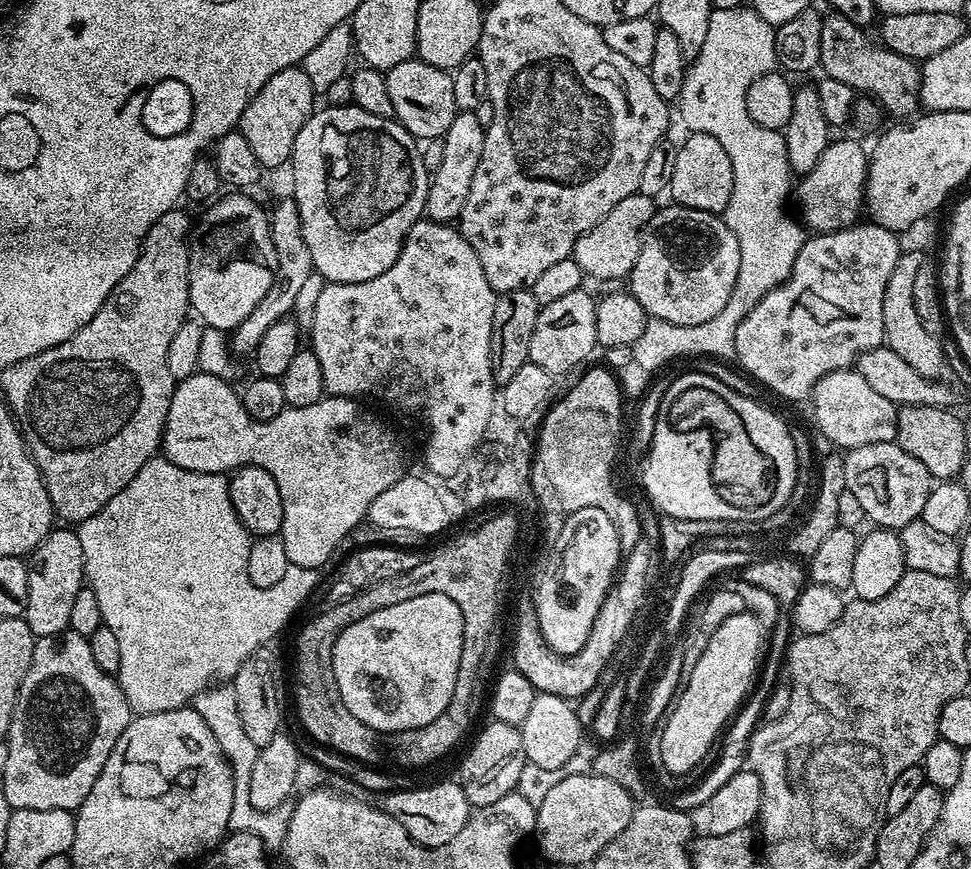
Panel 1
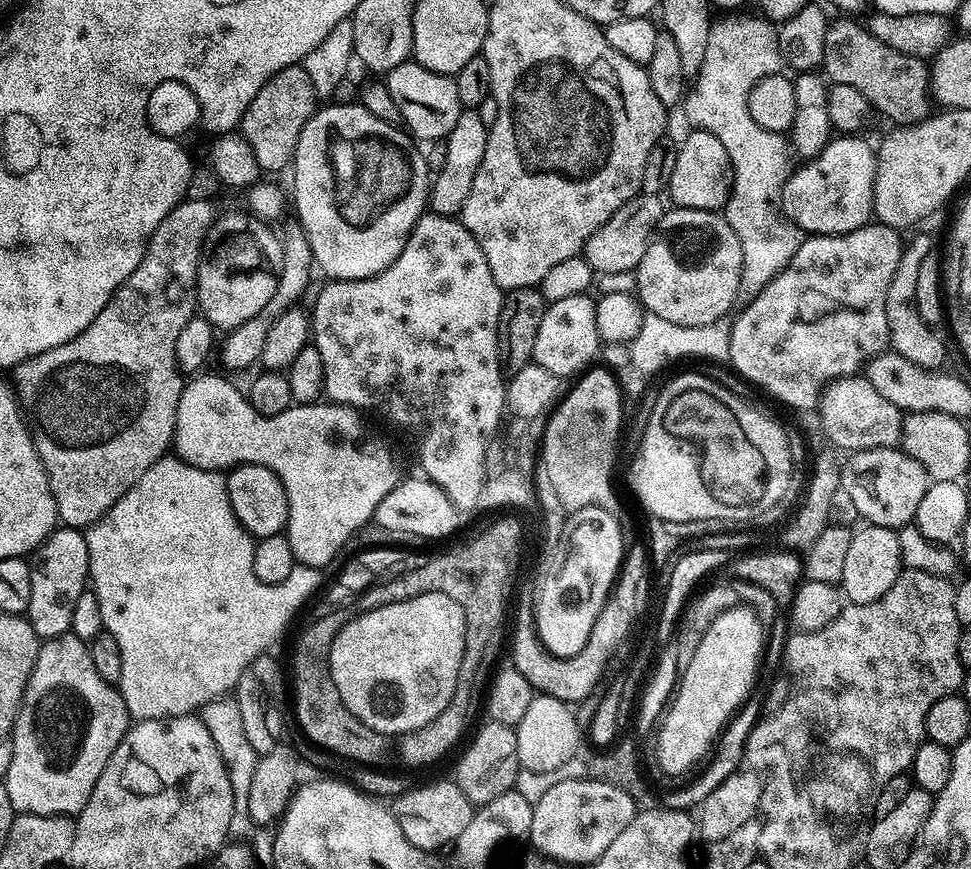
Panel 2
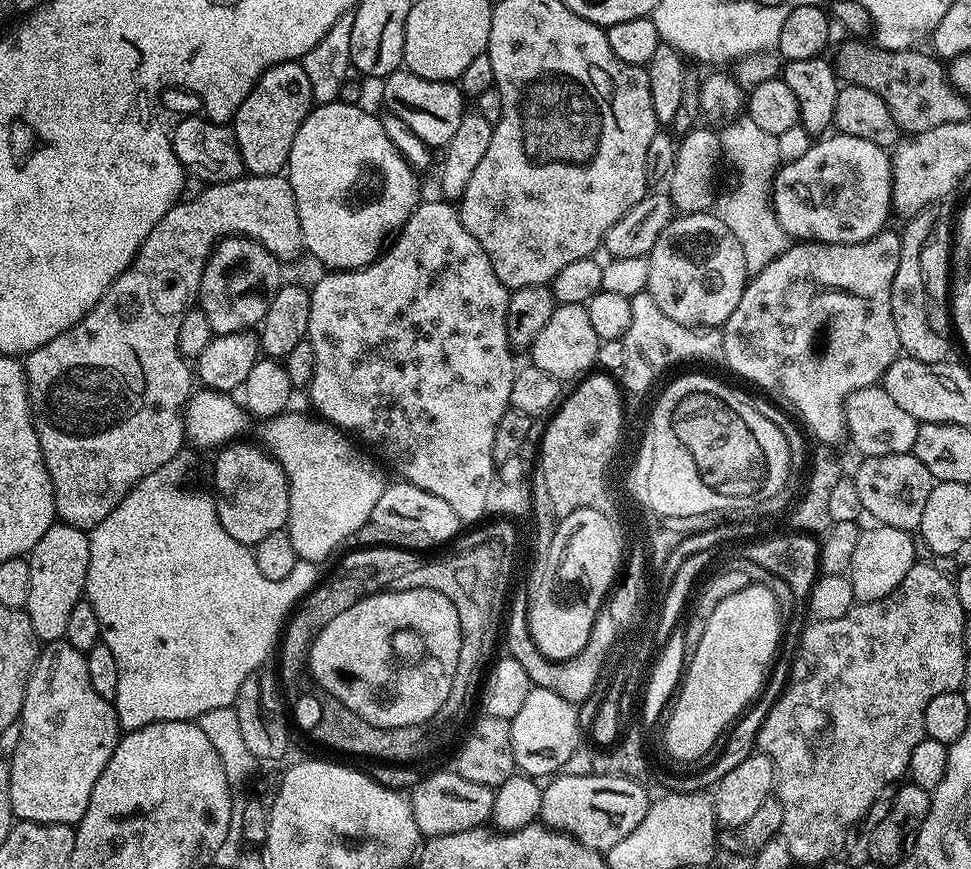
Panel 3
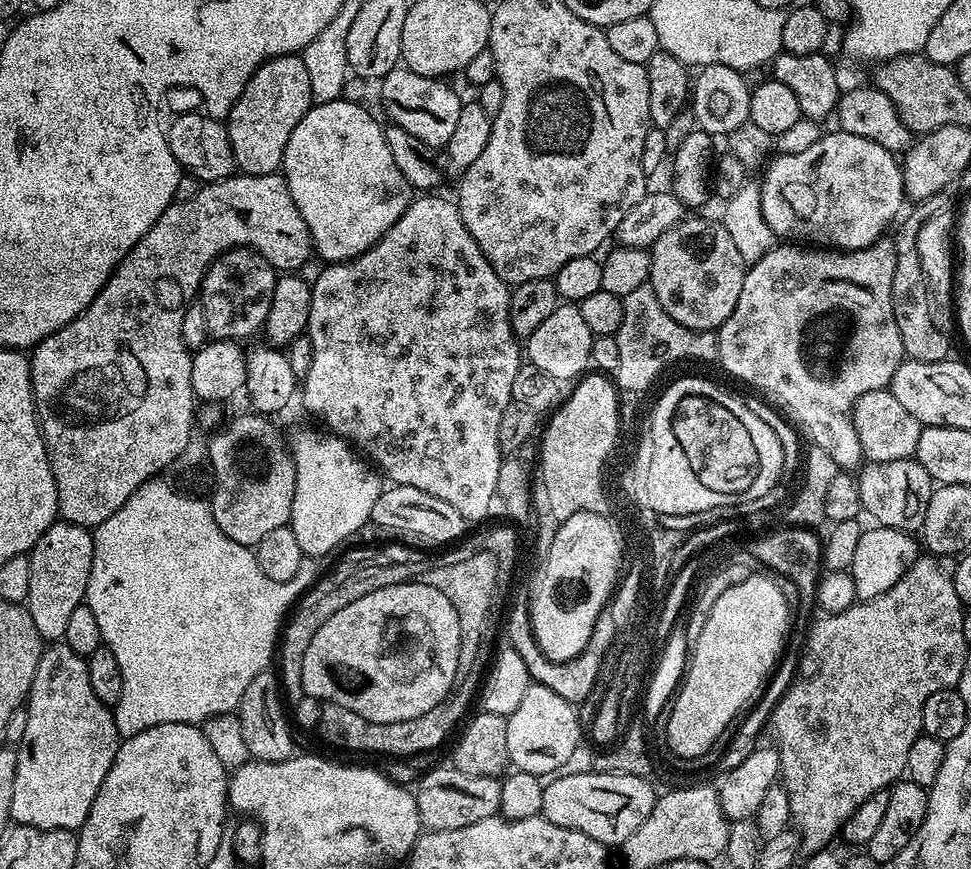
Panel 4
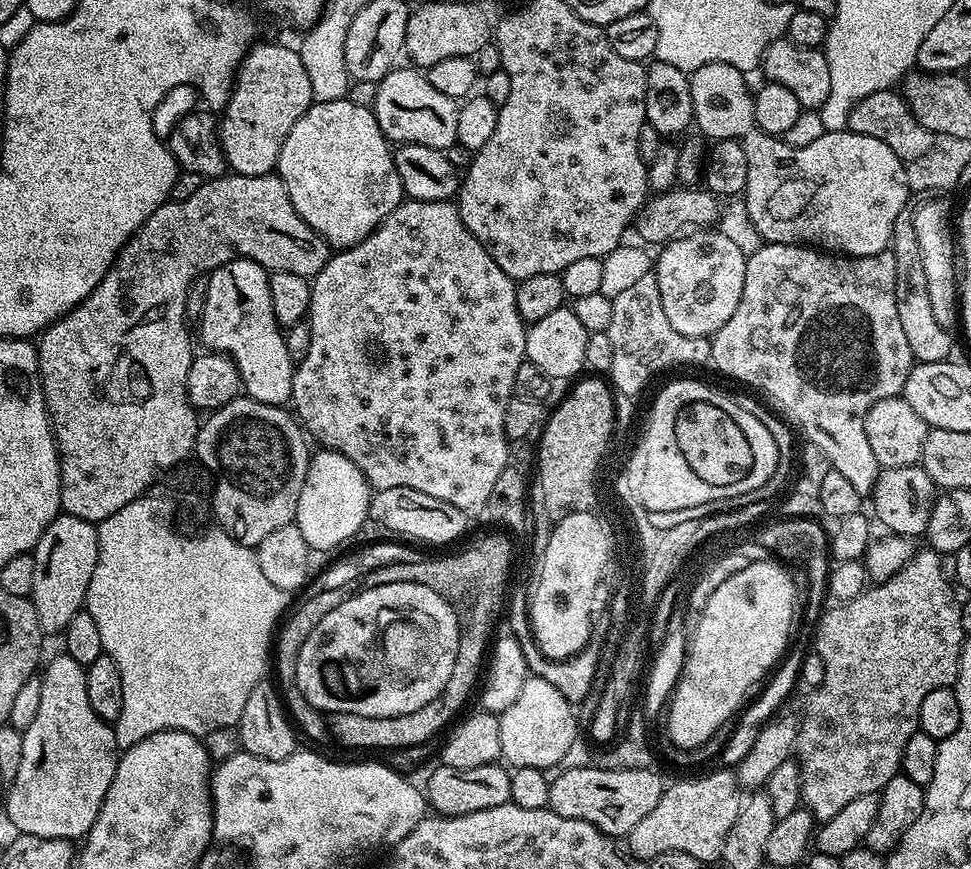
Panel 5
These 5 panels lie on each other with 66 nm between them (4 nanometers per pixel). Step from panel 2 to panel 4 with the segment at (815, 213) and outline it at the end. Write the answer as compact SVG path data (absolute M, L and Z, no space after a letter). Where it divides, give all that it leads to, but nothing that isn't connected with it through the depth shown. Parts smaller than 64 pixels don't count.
M833 130L829 136L805 146L801 152L773 155L763 169L764 180L759 181L762 214L777 237L793 236L793 241L823 246L828 250L865 248L881 239L888 223L896 216L900 203L905 203L902 164L893 153L887 152L870 138Z

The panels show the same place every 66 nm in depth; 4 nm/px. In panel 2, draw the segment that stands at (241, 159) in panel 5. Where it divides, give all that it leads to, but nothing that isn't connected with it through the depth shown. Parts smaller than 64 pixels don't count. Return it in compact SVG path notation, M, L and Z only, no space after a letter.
M293 66L274 74L274 78L270 78L262 86L262 90L254 94L254 102L250 102L244 119L240 122L239 131L254 152L261 173L280 172L283 168L285 171L291 165L302 126L306 126L317 108L314 86L310 86L310 77L302 66Z

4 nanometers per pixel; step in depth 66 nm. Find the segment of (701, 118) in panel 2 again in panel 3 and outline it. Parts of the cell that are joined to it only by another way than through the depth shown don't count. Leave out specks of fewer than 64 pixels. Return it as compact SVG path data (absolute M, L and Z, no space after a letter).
M747 114L725 124L728 125L718 132L722 156L736 167L736 185L725 198L724 205L718 208L718 215L726 222L726 226L730 226L730 234L738 238L738 246L742 246L742 258L746 258L748 271L755 274L774 262L774 258L781 256L790 246L790 238L786 230L782 230L776 211L772 208L772 181L782 164L781 141L774 134L766 134L766 130L754 126Z

